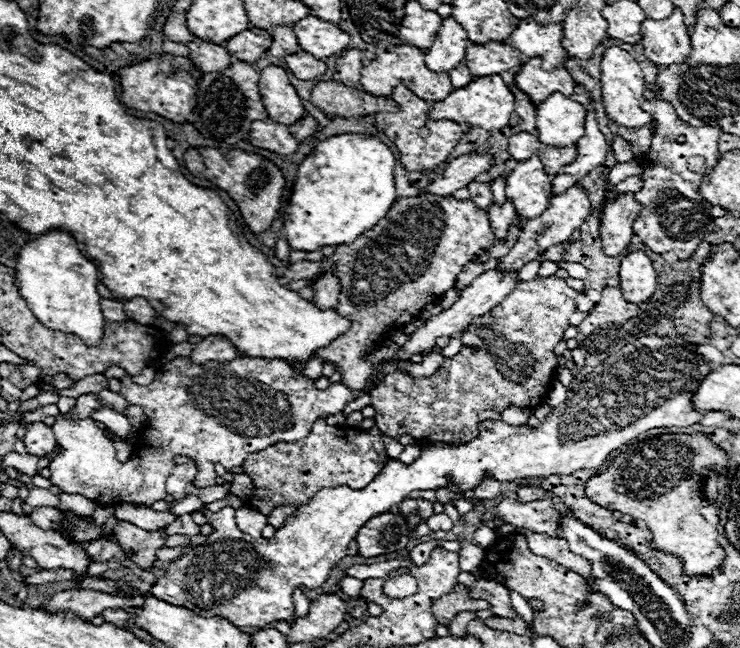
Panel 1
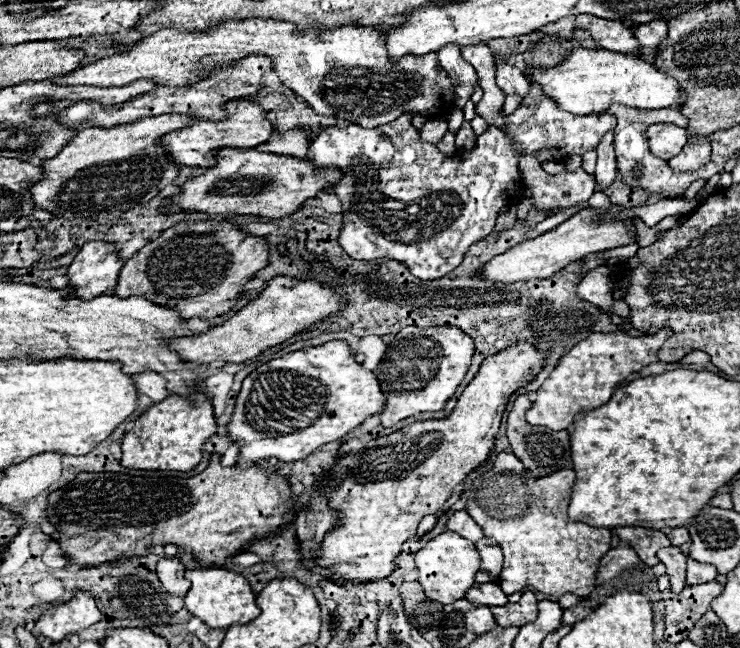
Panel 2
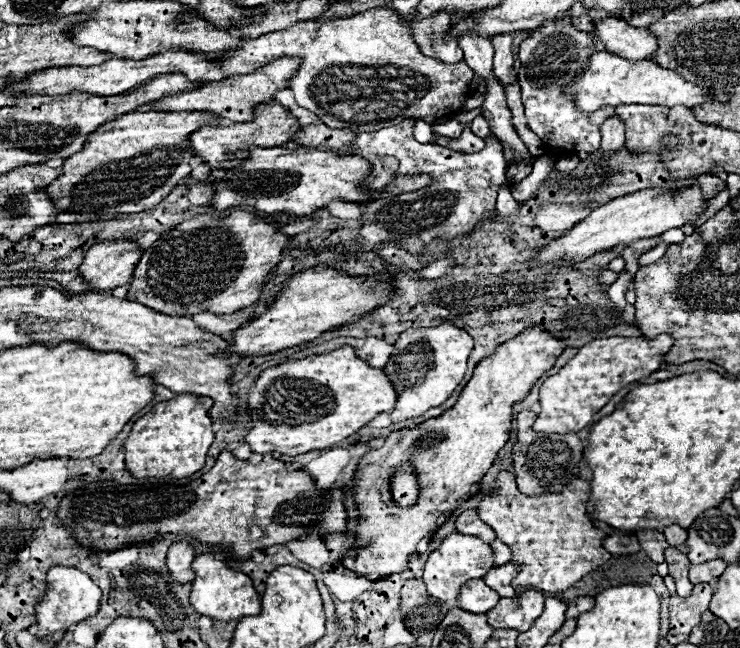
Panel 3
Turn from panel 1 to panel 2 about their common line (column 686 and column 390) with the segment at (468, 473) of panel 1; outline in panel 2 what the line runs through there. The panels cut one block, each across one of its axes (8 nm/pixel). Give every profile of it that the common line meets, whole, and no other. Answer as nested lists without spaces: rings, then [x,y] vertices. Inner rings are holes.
[[[406,326],[388,344],[388,350],[374,370],[386,396],[386,410],[380,414],[382,426],[414,416],[418,412],[438,412],[464,380],[474,354],[474,342],[468,334],[454,326],[418,328]]]

